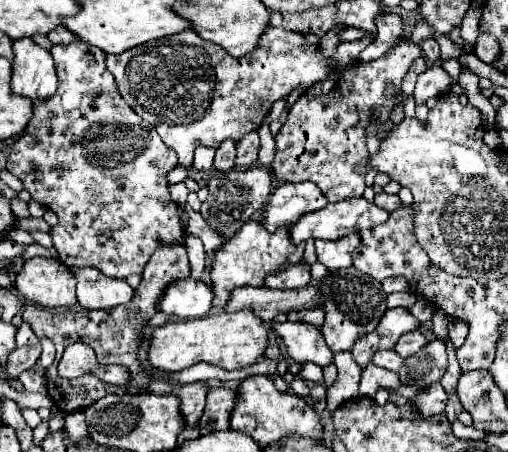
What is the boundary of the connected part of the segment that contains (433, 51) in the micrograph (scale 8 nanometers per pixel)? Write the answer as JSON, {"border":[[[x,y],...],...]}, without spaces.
{"border":[[[428,38],[428,40],[424,40],[424,42],[420,44],[420,48],[424,50],[424,56],[426,56],[426,60],[430,60],[430,62],[436,62],[436,60],[440,60],[440,46],[436,44],[436,40],[434,40],[434,38]]]}

